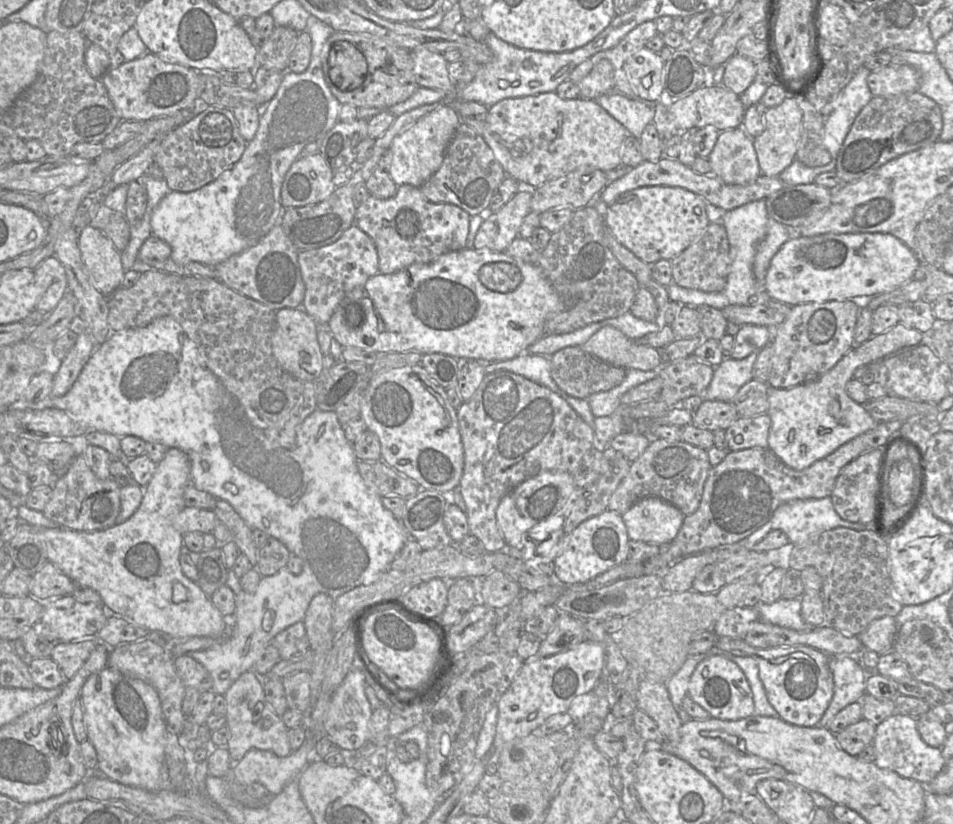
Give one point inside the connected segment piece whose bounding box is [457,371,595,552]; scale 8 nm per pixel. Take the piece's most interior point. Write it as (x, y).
(512, 429)

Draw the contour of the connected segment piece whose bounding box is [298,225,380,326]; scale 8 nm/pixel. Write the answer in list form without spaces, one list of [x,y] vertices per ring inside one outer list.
[[[352,225],[330,245],[300,251],[298,262],[305,284],[303,304],[306,313],[324,326],[327,326],[338,305],[352,290],[380,272],[374,241],[356,225]]]

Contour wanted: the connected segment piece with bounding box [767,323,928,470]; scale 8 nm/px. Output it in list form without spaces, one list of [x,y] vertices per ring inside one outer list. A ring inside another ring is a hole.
[[[897,323],[881,334],[871,336],[863,344],[854,345],[815,381],[784,389],[769,387],[767,414],[771,419],[771,427],[768,448],[790,468],[803,470],[853,438],[873,429],[880,422],[876,422],[864,406],[856,403],[846,393],[846,385],[852,379],[854,371],[866,364],[882,362],[888,356],[924,342],[928,342],[924,334]]]

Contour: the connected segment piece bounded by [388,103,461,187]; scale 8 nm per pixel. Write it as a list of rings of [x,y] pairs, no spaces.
[[[444,103],[396,136],[389,148],[393,158],[388,173],[397,186],[408,184],[421,187],[429,180],[442,165],[447,147],[460,123],[457,110]]]

